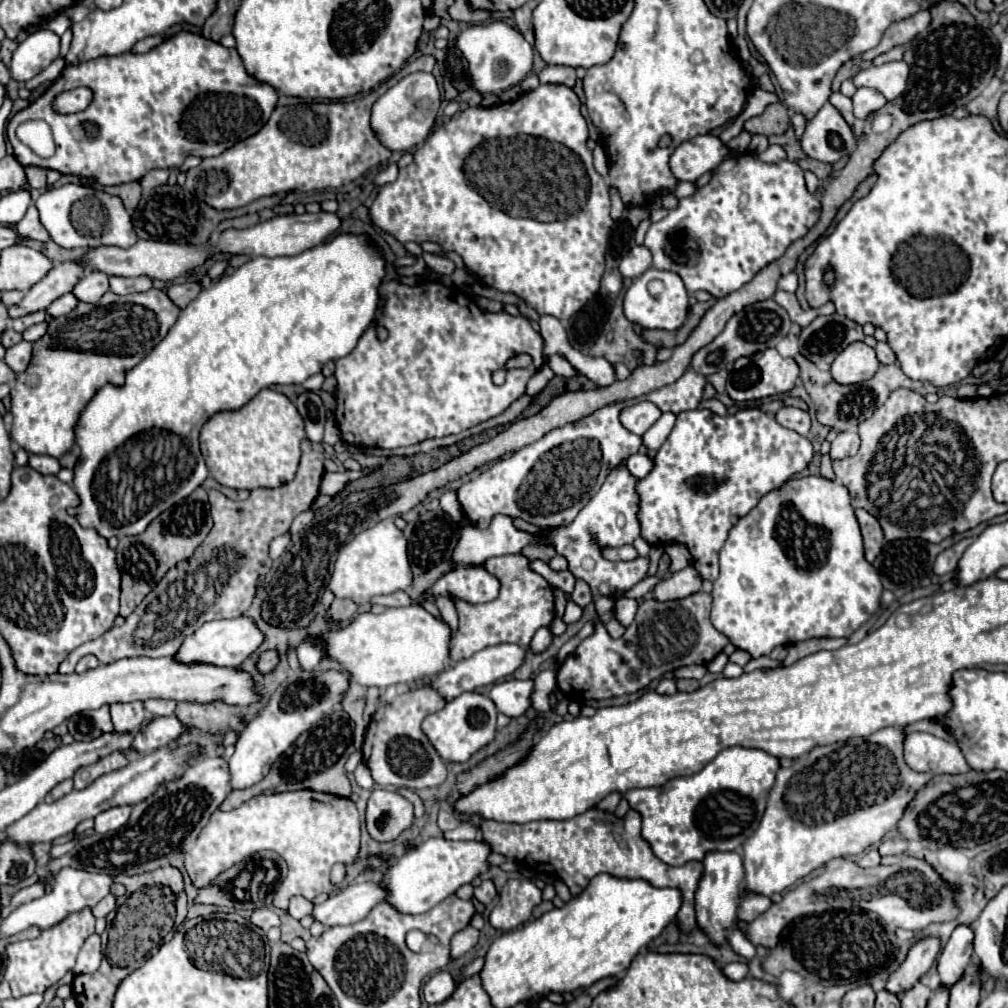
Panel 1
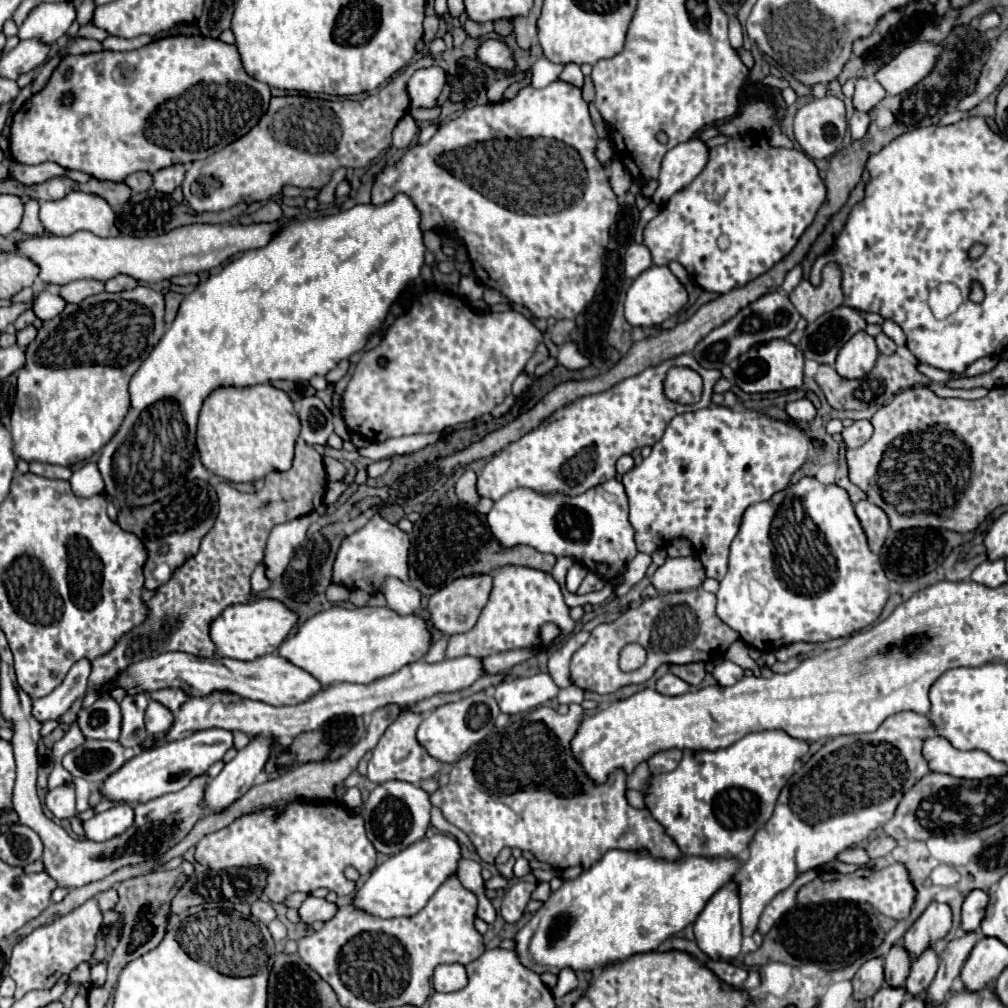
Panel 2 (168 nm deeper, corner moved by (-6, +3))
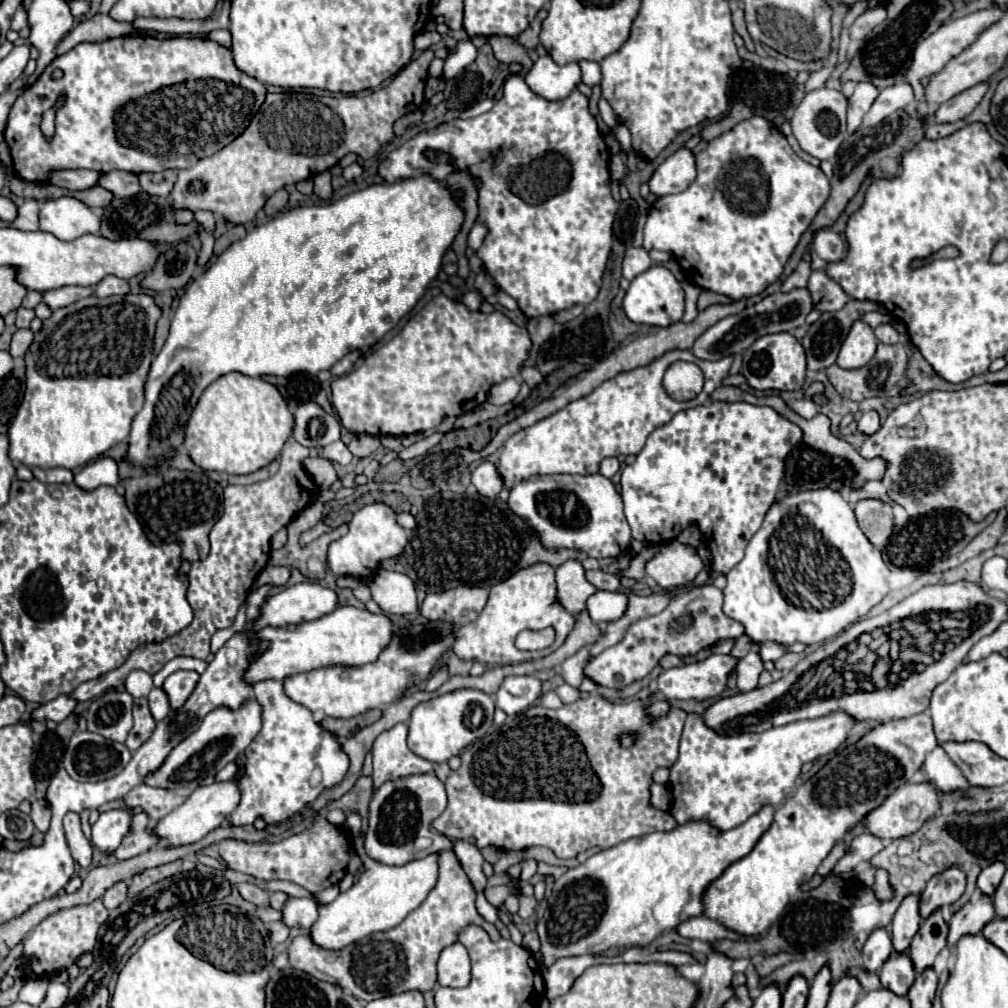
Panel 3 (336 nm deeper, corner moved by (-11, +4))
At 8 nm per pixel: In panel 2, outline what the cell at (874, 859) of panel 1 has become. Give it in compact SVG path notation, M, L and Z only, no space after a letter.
M848 848L848 850L844 850L844 852L838 856L838 860L862 866L862 864L868 864L868 862L870 862L870 856L868 856L868 852L866 852L864 848Z

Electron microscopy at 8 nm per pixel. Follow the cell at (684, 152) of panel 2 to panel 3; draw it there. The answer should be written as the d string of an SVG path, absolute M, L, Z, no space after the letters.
M681 147L671 157L667 157L647 181L649 191L657 197L685 191L695 177L695 157L689 149Z

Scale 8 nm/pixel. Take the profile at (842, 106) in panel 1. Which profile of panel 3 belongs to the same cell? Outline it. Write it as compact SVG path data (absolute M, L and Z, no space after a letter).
M901 83L901 85L889 87L889 89L881 89L879 97L875 99L871 109L863 117L863 125L865 127L875 127L885 117L889 117L893 111L905 109L913 99L915 99L913 97L913 87L909 83Z

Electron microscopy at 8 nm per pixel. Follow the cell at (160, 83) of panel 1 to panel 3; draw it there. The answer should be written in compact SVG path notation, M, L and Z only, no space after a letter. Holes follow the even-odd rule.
M125 35L99 43L79 43L69 53L55 57L39 79L13 103L3 137L11 149L15 175L23 181L41 181L41 185L47 185L49 173L59 169L93 169L101 173L113 169L129 173L165 171L169 165L171 169L183 169L221 151L239 137L259 111L265 95L265 85L239 71L231 51L215 41L197 37L155 39L149 35ZM53 69L63 71L59 81L51 79ZM59 95L65 95L65 101L57 109L55 133L47 139L39 127L41 115L57 105Z

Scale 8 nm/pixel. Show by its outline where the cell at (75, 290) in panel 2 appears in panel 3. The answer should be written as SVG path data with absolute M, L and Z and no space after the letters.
M61 287L61 289L53 289L53 291L45 291L43 293L43 303L55 311L59 307L67 307L71 303L75 303L81 297L89 297L93 293L91 287Z

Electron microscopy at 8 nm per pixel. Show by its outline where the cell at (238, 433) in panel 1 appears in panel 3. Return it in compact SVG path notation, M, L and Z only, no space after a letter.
M243 373L215 379L199 397L185 425L185 449L203 471L247 475L269 465L293 431L293 415L275 385Z

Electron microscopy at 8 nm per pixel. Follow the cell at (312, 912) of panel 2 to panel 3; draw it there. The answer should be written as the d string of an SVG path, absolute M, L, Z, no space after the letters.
M289 897L281 909L287 927L309 929L317 921L317 903L307 897Z

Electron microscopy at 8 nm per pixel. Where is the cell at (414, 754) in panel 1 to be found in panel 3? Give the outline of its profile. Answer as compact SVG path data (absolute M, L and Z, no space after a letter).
M397 723L383 731L373 743L373 787L379 789L385 781L395 781L405 775L431 773L433 765L417 757L407 747L407 725Z

